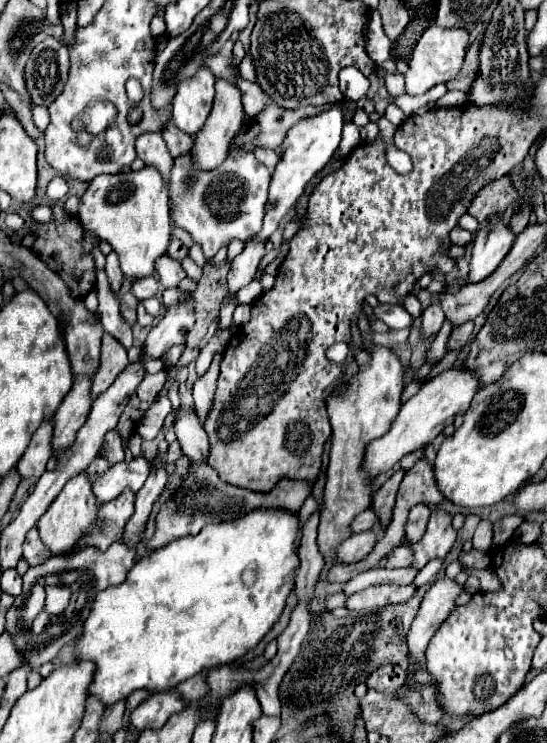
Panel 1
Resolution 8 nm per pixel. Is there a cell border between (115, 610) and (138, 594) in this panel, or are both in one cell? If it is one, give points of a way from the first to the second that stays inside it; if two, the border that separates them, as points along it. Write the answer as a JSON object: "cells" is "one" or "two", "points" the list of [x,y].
{"cells":"one","points":[[128,607]]}

